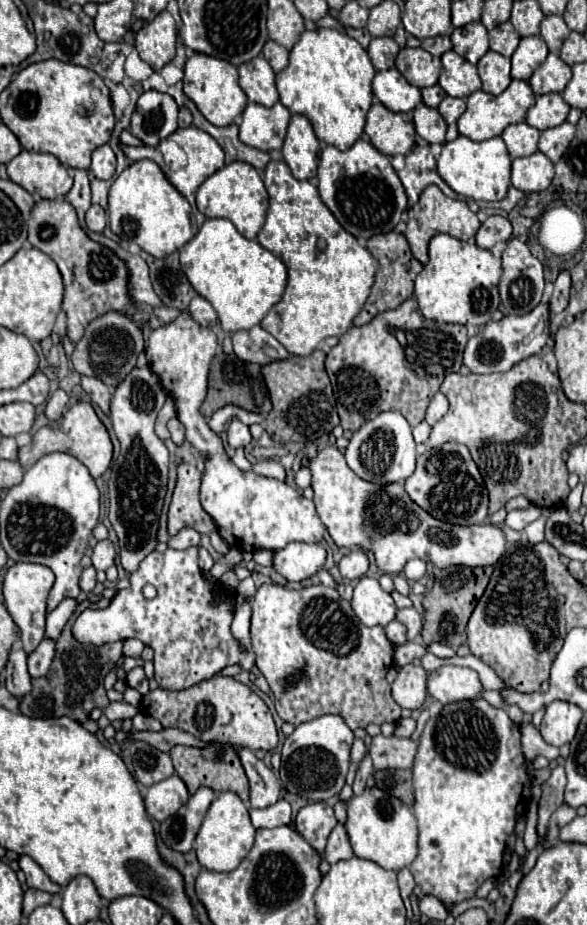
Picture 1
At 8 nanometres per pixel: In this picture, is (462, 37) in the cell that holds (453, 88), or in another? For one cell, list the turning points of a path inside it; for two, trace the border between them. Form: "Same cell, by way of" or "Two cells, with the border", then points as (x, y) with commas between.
Two cells, with the border (453, 50), (455, 51), (455, 53), (458, 53), (458, 55), (461, 55), (464, 59), (467, 59), (470, 63), (472, 63), (472, 65), (477, 66)

